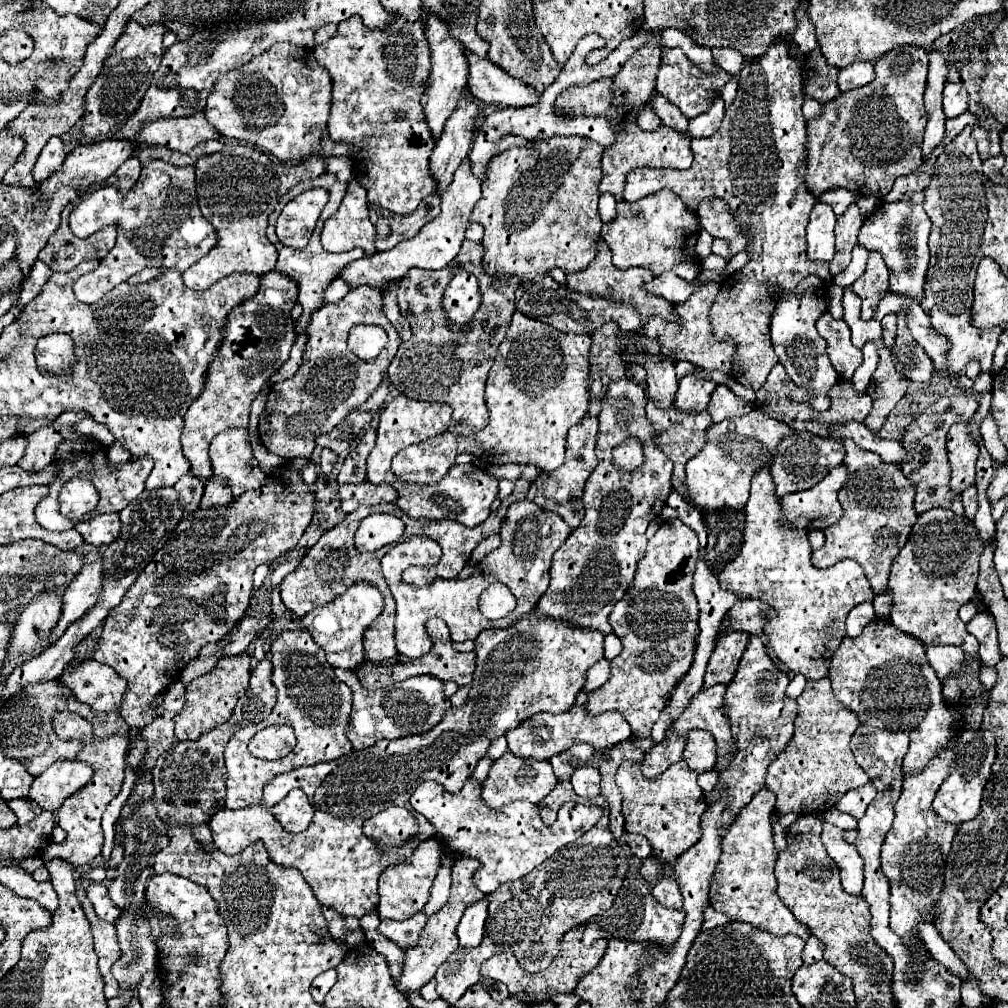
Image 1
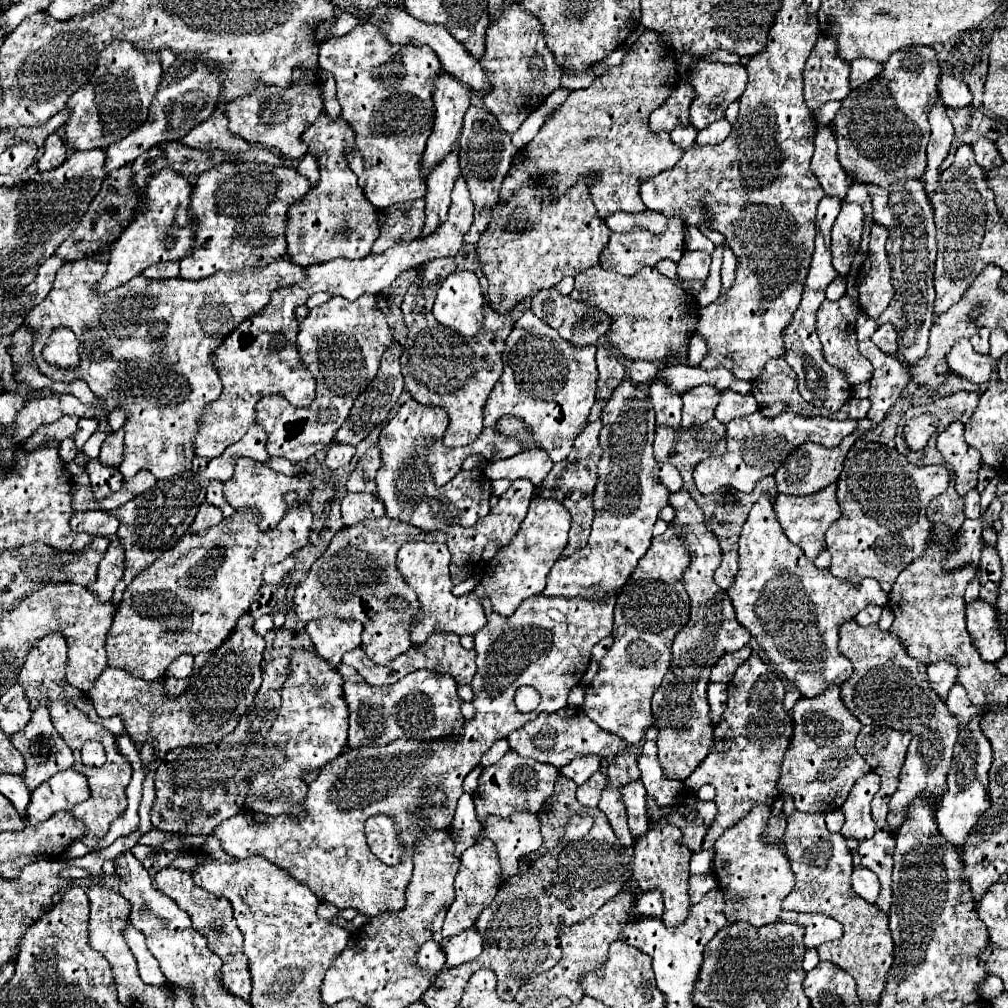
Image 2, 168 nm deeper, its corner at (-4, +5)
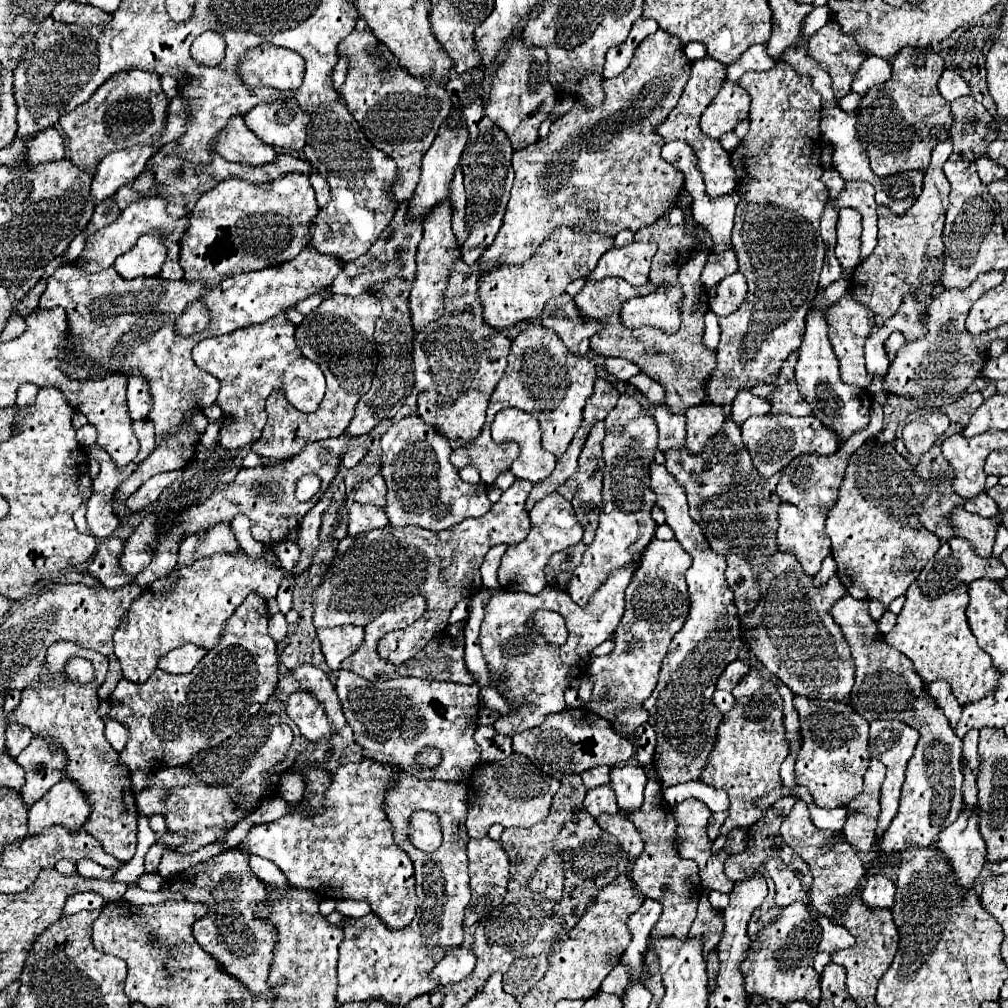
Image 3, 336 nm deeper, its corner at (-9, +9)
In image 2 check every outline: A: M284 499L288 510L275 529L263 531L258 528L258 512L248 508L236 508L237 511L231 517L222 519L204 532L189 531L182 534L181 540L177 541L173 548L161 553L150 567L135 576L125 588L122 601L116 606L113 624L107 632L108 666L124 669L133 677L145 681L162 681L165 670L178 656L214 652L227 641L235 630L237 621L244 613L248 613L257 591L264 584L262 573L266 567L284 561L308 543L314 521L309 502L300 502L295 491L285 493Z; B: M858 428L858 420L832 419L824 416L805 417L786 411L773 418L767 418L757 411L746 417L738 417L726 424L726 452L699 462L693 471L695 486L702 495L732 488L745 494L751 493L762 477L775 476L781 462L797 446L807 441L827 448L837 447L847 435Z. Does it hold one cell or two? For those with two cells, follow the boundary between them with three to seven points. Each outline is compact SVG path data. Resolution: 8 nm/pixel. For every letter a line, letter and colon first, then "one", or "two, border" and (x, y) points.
A: one
B: one

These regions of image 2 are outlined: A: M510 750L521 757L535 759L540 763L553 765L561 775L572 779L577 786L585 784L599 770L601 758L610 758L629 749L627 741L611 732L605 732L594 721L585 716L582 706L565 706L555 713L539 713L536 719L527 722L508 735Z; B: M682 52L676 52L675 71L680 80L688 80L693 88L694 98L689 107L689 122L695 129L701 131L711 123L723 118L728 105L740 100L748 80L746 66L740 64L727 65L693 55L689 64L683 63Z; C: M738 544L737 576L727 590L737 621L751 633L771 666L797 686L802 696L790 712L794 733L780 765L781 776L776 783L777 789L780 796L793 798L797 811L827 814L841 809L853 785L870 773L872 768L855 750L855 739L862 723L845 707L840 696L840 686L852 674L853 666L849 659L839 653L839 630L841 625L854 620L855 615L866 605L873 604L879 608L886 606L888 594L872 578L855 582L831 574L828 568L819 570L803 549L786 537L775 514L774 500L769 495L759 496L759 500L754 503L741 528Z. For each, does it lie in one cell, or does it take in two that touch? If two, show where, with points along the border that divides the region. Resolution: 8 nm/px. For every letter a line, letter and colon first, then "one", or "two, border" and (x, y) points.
A: two, border (600, 758), (597, 755), (591, 754), (575, 756), (559, 770)
B: one
C: two, border (839, 686), (832, 683), (814, 696), (802, 697)

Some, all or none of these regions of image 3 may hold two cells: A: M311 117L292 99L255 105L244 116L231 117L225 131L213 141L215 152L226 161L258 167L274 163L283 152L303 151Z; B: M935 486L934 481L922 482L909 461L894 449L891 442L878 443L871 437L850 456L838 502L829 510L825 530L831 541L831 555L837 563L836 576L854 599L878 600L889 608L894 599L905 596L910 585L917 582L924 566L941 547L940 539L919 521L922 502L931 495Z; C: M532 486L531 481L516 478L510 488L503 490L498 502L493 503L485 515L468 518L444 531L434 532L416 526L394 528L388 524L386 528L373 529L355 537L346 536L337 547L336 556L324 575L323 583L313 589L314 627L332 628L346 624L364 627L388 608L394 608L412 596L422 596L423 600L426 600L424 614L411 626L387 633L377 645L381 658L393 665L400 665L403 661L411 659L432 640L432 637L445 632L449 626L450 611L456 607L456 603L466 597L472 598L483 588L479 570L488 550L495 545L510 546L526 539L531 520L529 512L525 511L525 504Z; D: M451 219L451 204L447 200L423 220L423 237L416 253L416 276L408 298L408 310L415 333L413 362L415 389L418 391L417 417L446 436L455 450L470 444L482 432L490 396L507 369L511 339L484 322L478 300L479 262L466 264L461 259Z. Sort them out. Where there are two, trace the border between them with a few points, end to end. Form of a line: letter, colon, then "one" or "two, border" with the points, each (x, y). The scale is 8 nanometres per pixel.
A: two, border (243, 116), (246, 126), (259, 139), (284, 151)
B: one
C: one
D: two, border (460, 258), (453, 264), (449, 273), (444, 294), (444, 312), (415, 334)

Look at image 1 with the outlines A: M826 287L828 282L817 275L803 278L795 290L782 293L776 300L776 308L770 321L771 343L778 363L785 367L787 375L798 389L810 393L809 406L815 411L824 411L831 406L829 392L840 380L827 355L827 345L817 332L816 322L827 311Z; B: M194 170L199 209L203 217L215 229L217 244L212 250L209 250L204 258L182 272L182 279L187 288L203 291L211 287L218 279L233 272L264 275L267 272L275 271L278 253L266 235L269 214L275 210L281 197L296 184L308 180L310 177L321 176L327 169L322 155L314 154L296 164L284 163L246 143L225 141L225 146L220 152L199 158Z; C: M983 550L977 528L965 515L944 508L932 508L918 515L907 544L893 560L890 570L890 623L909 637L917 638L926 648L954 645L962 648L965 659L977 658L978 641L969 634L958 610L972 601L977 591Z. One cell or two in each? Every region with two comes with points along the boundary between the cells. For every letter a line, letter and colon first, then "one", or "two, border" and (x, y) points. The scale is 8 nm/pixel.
A: one
B: one
C: one

